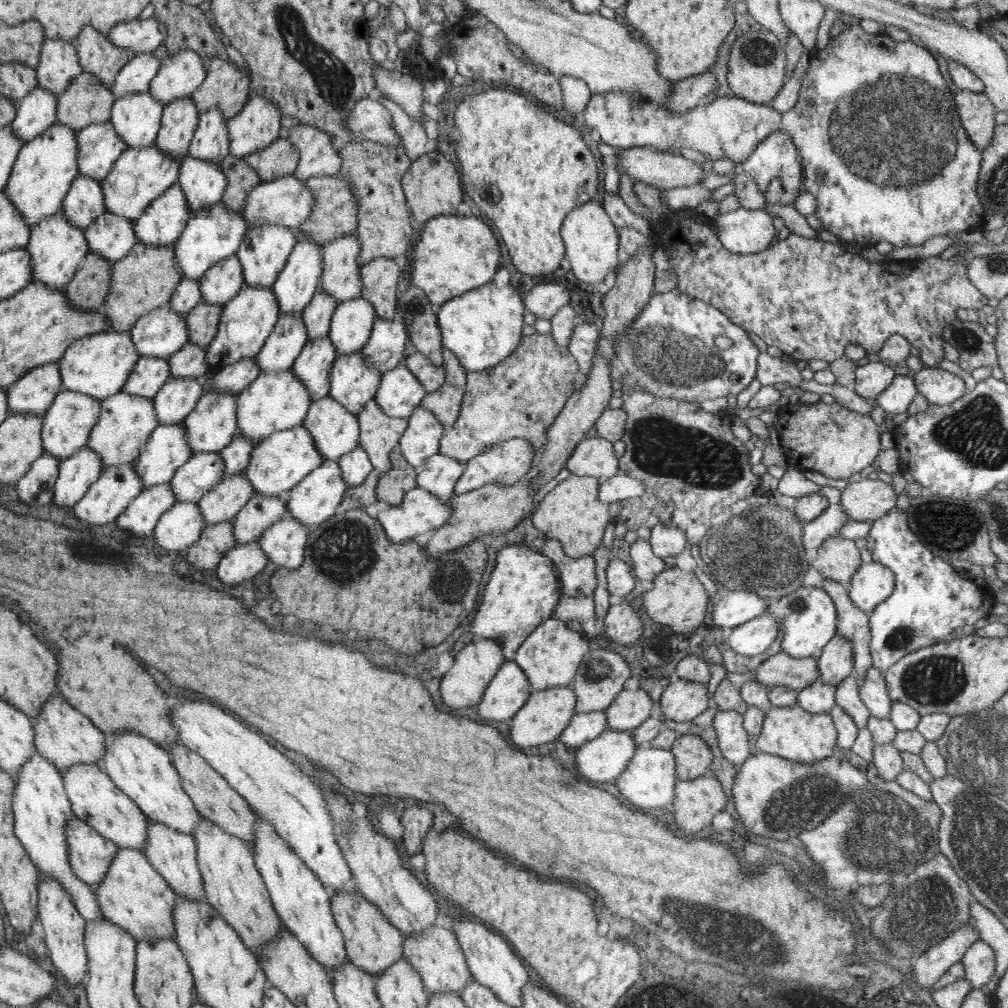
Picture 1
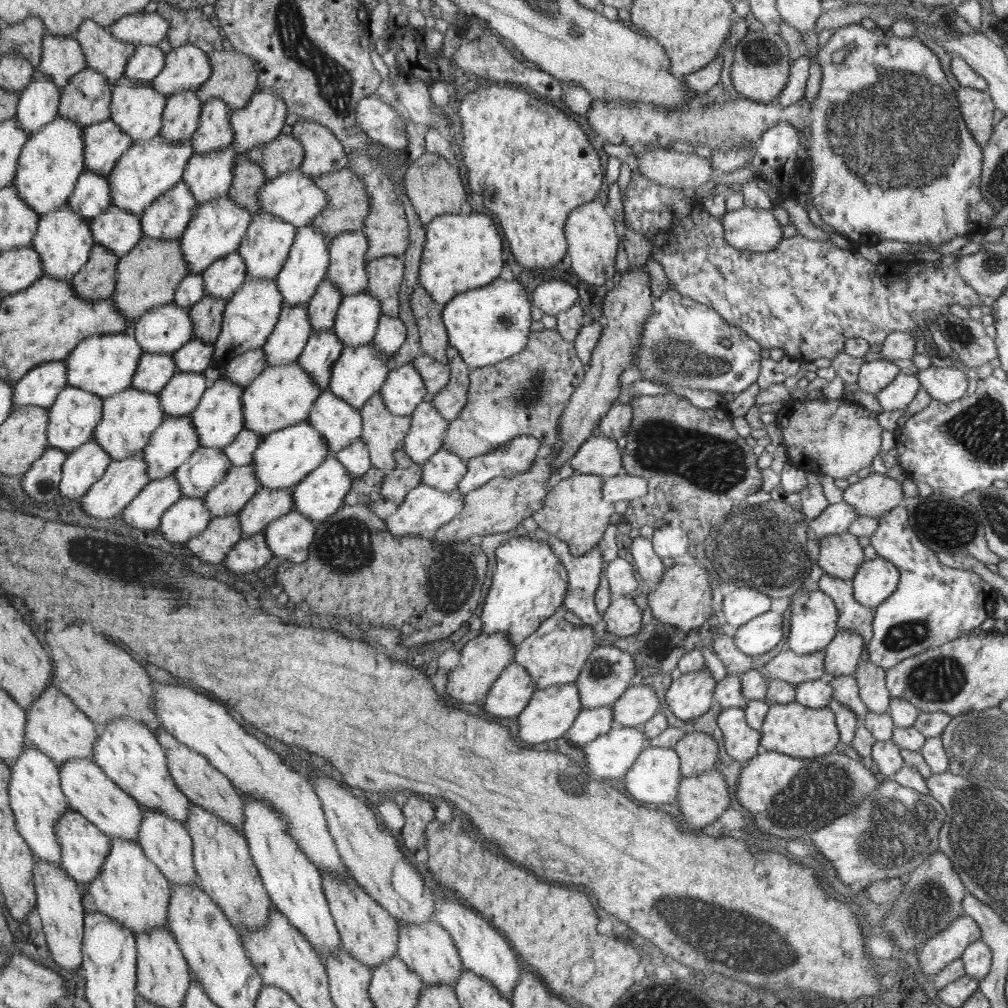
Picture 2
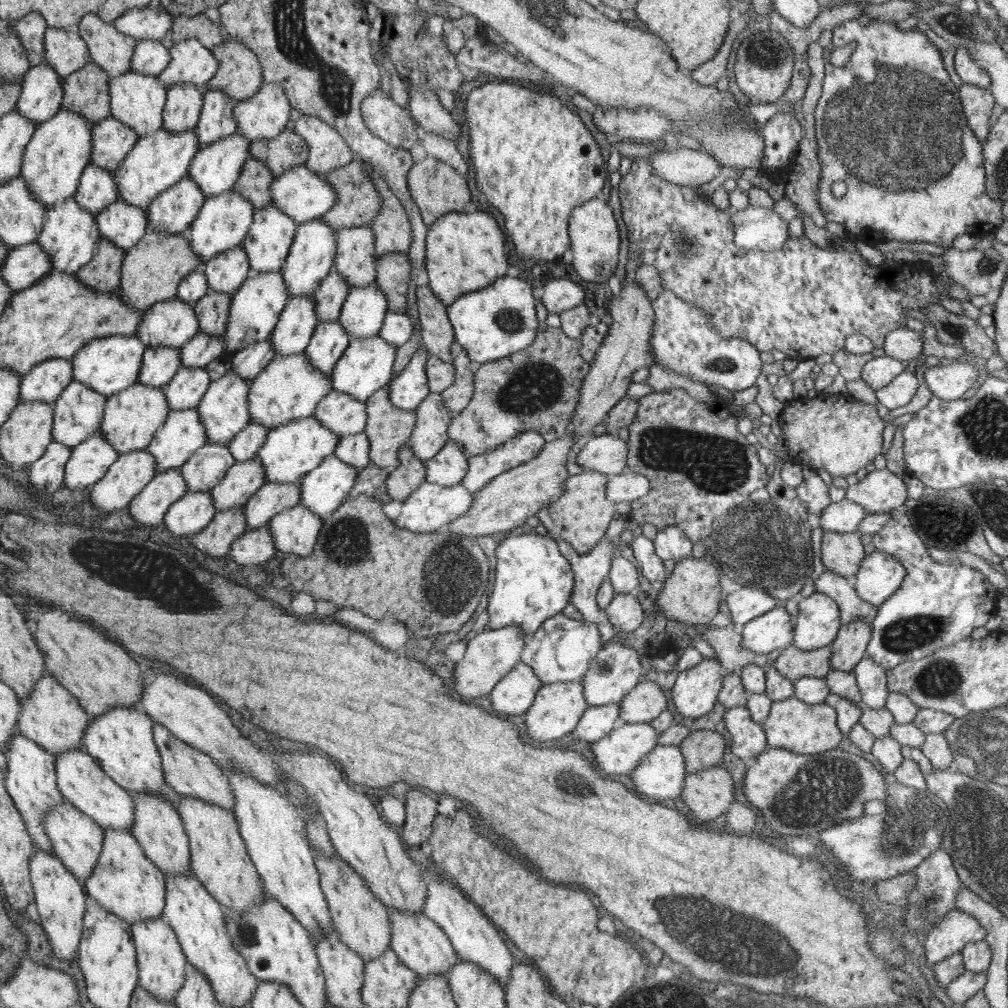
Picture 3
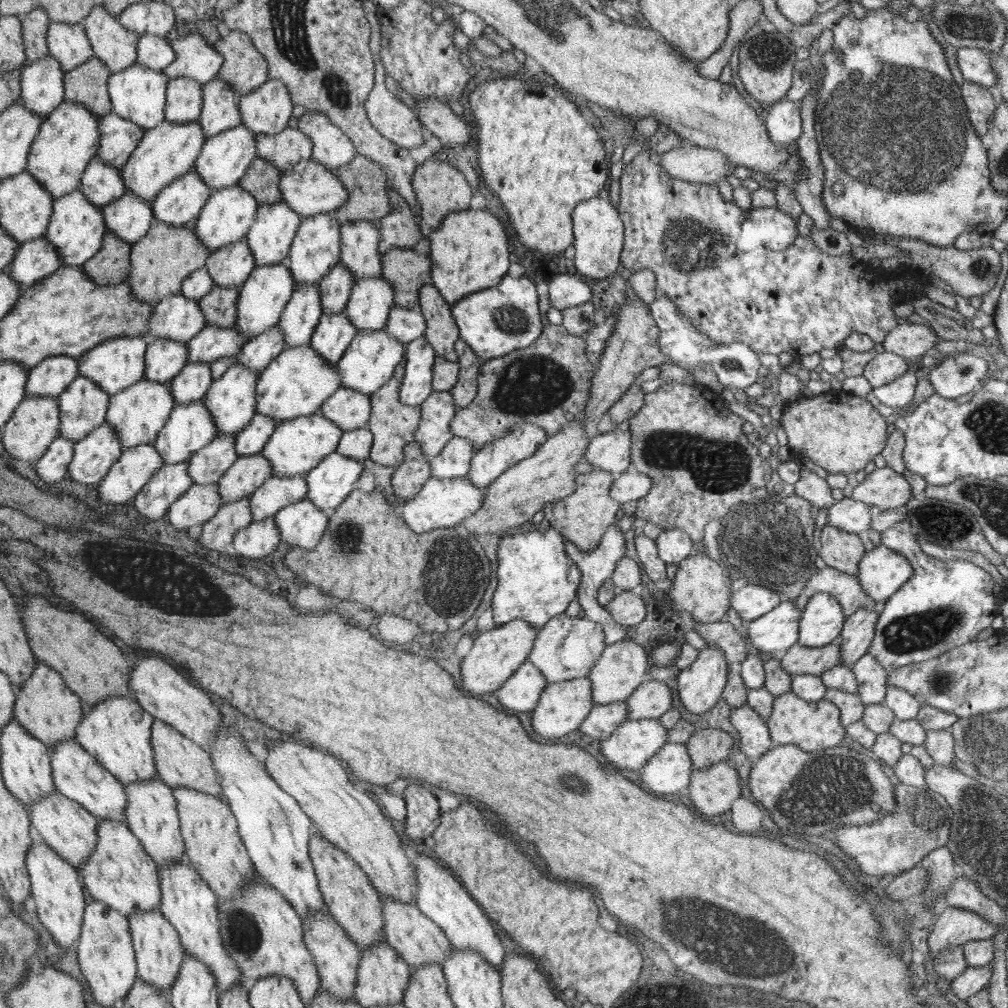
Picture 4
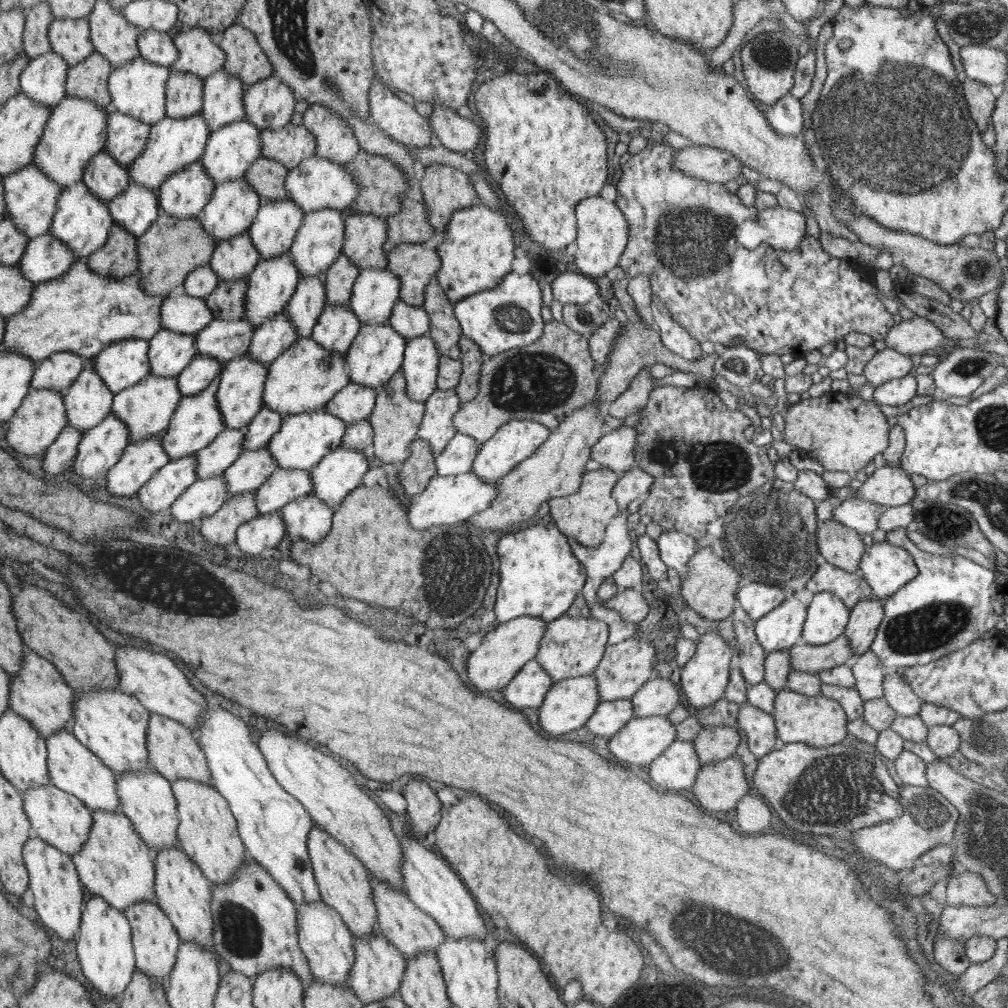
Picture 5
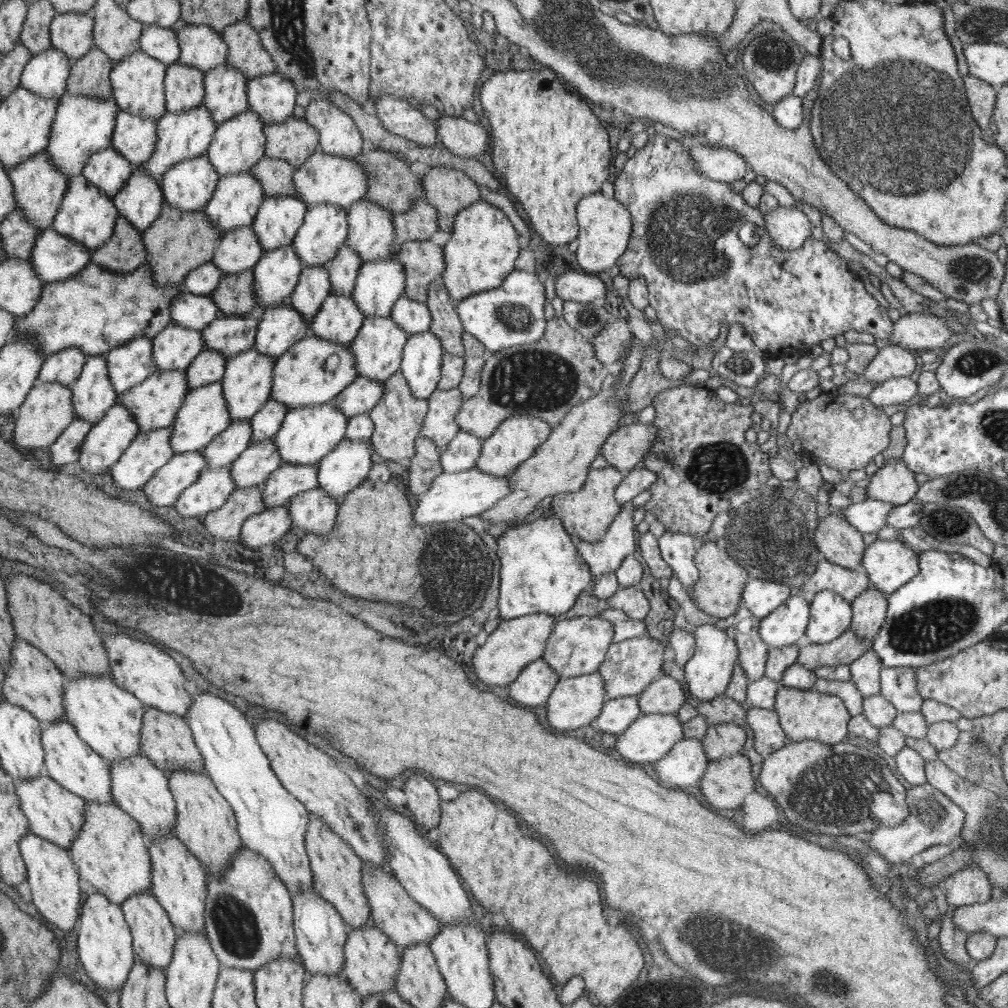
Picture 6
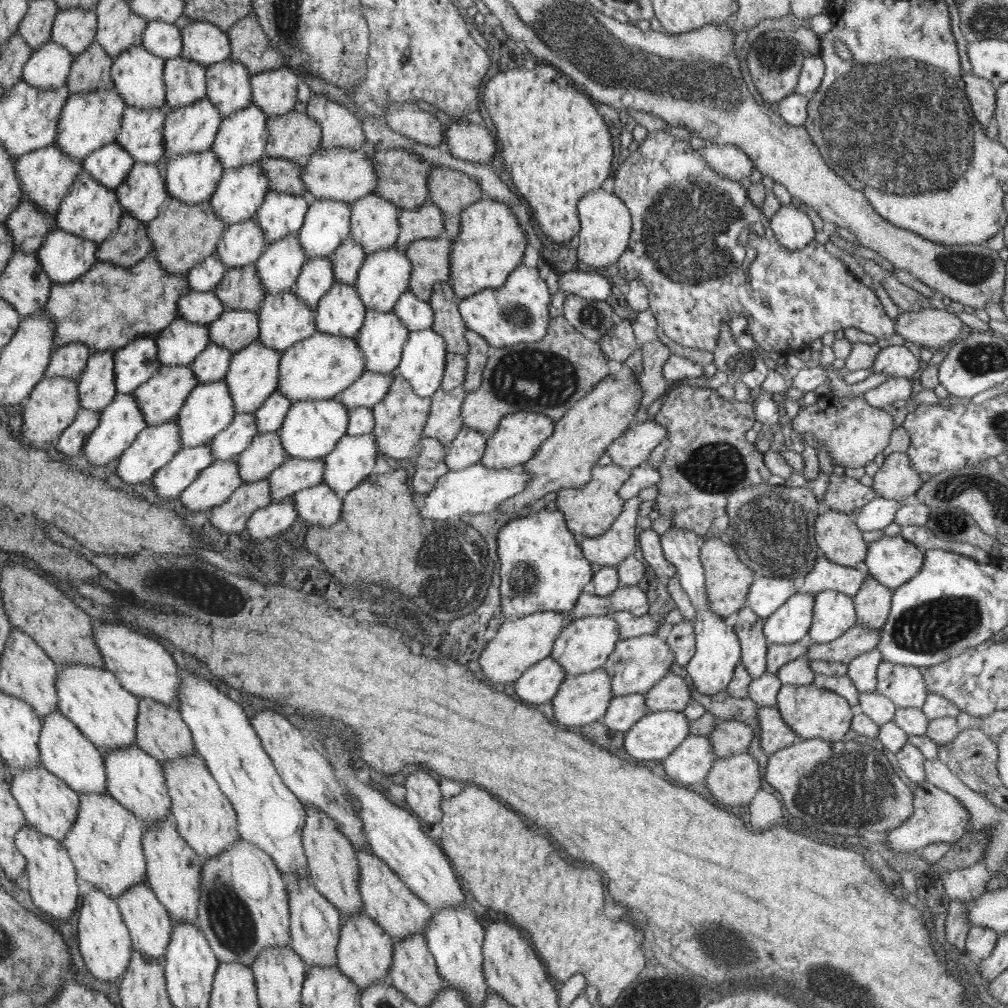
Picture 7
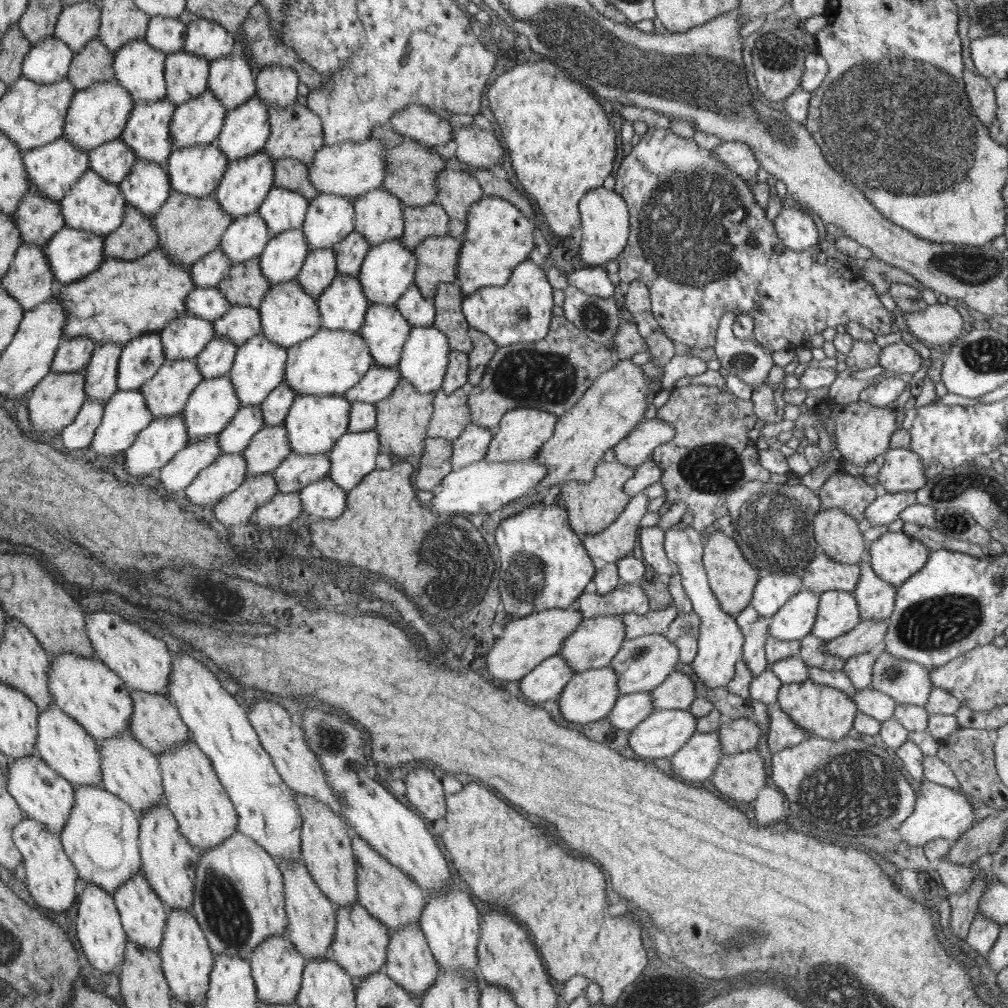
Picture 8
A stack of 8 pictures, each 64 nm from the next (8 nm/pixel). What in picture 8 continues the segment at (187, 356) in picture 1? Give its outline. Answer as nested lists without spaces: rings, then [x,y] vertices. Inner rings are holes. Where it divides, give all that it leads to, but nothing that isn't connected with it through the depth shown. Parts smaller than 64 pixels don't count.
[[[232,305],[218,320],[213,321],[216,336],[228,337],[238,348],[250,337],[262,333],[259,309]]]

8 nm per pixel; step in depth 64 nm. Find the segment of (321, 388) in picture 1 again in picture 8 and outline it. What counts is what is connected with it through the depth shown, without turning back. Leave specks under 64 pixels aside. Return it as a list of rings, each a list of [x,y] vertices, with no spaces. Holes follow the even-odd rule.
[[[337,273],[332,284],[322,292],[317,299],[317,305],[321,311],[322,327],[330,330],[358,331],[365,324],[365,314],[370,308],[369,300],[364,294],[364,287],[358,277],[344,276]]]

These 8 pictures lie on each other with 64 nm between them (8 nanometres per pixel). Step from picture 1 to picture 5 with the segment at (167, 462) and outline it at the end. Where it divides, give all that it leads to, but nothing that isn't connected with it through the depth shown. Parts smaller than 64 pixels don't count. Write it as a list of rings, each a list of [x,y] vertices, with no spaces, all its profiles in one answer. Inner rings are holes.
[[[220,374],[194,397],[186,397],[180,402],[167,430],[162,433],[163,446],[169,457],[173,459],[189,457],[199,450],[205,449],[227,428],[225,418],[218,406],[217,390]]]

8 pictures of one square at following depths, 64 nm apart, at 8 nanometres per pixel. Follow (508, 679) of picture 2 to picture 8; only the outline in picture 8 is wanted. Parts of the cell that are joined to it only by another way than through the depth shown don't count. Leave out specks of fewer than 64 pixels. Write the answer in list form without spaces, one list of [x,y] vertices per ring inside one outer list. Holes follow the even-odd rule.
[[[560,654],[542,661],[532,673],[520,680],[519,688],[533,702],[556,700],[565,686],[576,676],[573,666]]]

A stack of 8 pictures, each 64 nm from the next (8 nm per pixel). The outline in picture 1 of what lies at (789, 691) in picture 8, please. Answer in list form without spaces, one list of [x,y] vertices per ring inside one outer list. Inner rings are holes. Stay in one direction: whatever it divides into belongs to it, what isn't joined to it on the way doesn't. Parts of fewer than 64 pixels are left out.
[[[800,705],[774,707],[765,713],[761,733],[754,740],[756,752],[809,763],[836,753],[837,728],[830,713],[809,713]]]

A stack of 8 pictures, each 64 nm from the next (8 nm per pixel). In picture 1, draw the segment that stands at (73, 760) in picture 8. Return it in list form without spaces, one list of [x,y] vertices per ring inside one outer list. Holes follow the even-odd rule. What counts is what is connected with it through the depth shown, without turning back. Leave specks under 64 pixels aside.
[[[95,764],[74,765],[63,772],[64,785],[73,814],[93,826],[101,835],[115,842],[118,847],[136,849],[144,852],[148,844],[148,816],[129,795],[119,788],[105,773],[101,766]]]

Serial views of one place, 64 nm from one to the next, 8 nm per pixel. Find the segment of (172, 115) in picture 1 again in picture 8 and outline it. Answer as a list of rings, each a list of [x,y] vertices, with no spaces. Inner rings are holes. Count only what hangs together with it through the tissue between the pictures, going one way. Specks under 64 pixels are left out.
[[[184,50],[166,58],[166,82],[169,83],[169,99],[180,106],[194,97],[200,97],[209,87],[209,67],[206,58],[188,54]]]

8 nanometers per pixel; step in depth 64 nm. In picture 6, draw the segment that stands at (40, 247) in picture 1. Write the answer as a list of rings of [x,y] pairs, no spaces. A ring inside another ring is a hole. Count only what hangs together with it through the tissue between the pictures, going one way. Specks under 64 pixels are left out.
[[[80,173],[69,179],[69,188],[66,189],[65,198],[61,202],[61,208],[58,209],[51,228],[61,235],[78,241],[83,244],[83,247],[94,250],[104,245],[113,236],[119,216],[118,209],[113,203],[113,197],[104,194],[83,173]]]

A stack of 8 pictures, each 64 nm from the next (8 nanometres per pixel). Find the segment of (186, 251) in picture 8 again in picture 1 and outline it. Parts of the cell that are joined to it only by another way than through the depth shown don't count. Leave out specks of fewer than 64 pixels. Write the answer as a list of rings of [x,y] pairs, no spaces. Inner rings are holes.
[[[137,242],[128,256],[113,263],[112,284],[102,311],[110,322],[110,331],[129,332],[145,314],[169,305],[177,285],[184,280],[173,245],[153,247]]]

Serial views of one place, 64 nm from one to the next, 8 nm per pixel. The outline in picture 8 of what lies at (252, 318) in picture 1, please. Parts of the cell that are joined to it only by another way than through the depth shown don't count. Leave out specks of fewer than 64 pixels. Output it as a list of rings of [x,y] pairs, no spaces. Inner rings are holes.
[[[301,228],[290,229],[272,236],[259,257],[261,269],[272,287],[284,285],[297,278],[309,253],[304,231]]]

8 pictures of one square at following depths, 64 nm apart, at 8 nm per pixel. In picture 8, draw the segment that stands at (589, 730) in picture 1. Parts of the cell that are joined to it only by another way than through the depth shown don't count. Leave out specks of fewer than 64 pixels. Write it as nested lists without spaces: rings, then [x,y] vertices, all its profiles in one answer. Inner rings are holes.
[[[651,692],[623,694],[617,698],[608,720],[622,730],[634,730],[654,711]]]

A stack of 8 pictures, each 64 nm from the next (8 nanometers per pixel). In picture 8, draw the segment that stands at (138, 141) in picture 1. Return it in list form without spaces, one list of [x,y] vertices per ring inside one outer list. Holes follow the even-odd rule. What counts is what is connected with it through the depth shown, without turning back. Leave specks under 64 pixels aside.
[[[144,39],[129,42],[115,55],[116,61],[113,62],[113,69],[116,71],[116,81],[129,91],[136,104],[161,101],[166,96],[166,82],[164,82],[164,58],[166,56],[161,50],[154,50]]]

